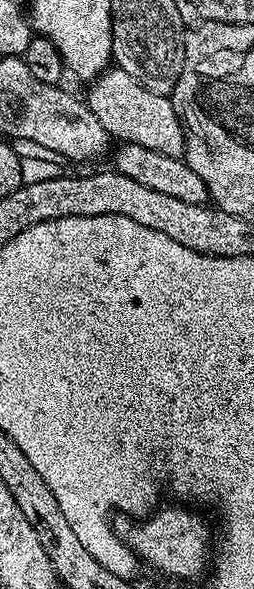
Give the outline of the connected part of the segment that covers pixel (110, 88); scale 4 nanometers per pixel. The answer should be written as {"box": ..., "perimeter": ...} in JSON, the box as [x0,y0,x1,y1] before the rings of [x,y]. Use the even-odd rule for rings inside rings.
{"box":[89,68,184,158],"perimeter":[[[117,68],[107,69],[98,75],[89,87],[90,111],[104,124],[111,139],[119,143],[131,142],[142,148],[152,148],[164,156],[182,158],[184,154],[184,123],[178,117],[173,101],[165,94],[144,88],[128,72]]]}

